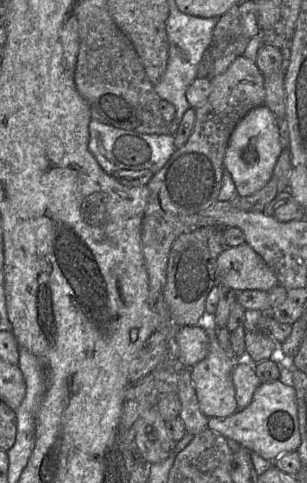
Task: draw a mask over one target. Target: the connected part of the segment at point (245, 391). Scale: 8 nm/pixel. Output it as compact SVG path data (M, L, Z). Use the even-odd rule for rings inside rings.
M248 354L243 357L235 357L235 365L232 371L232 380L235 387L235 399L238 410L248 406L253 398L254 392L261 383L254 371L254 364Z

